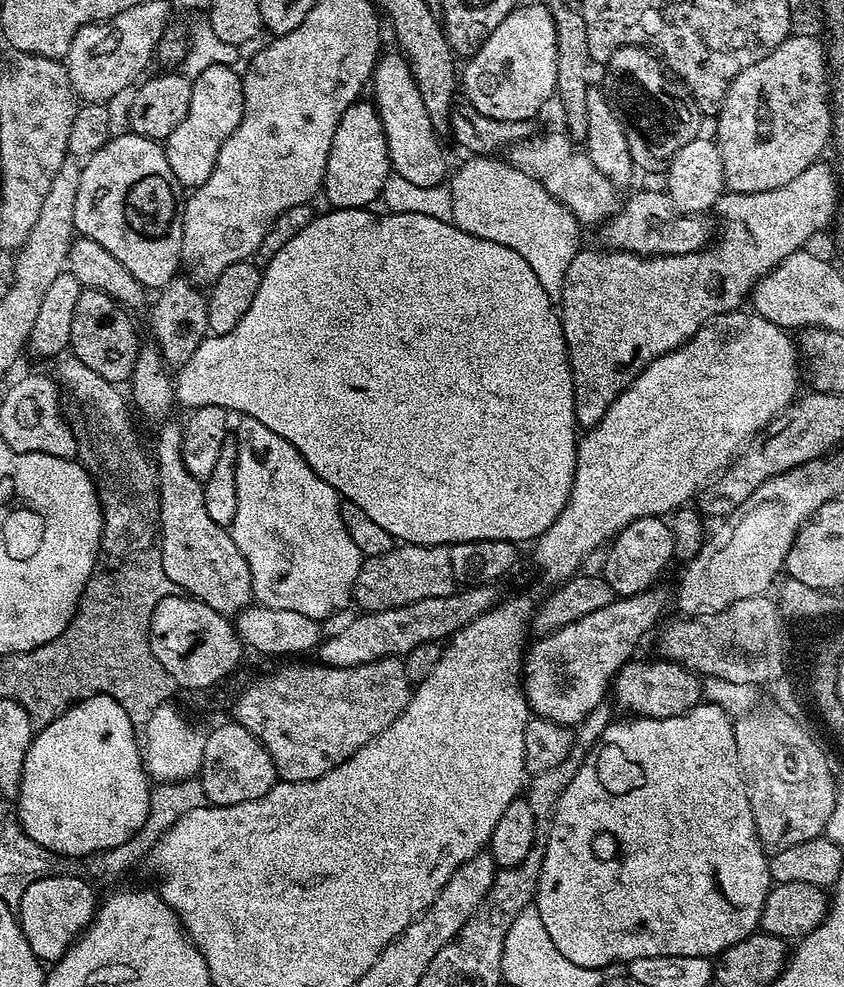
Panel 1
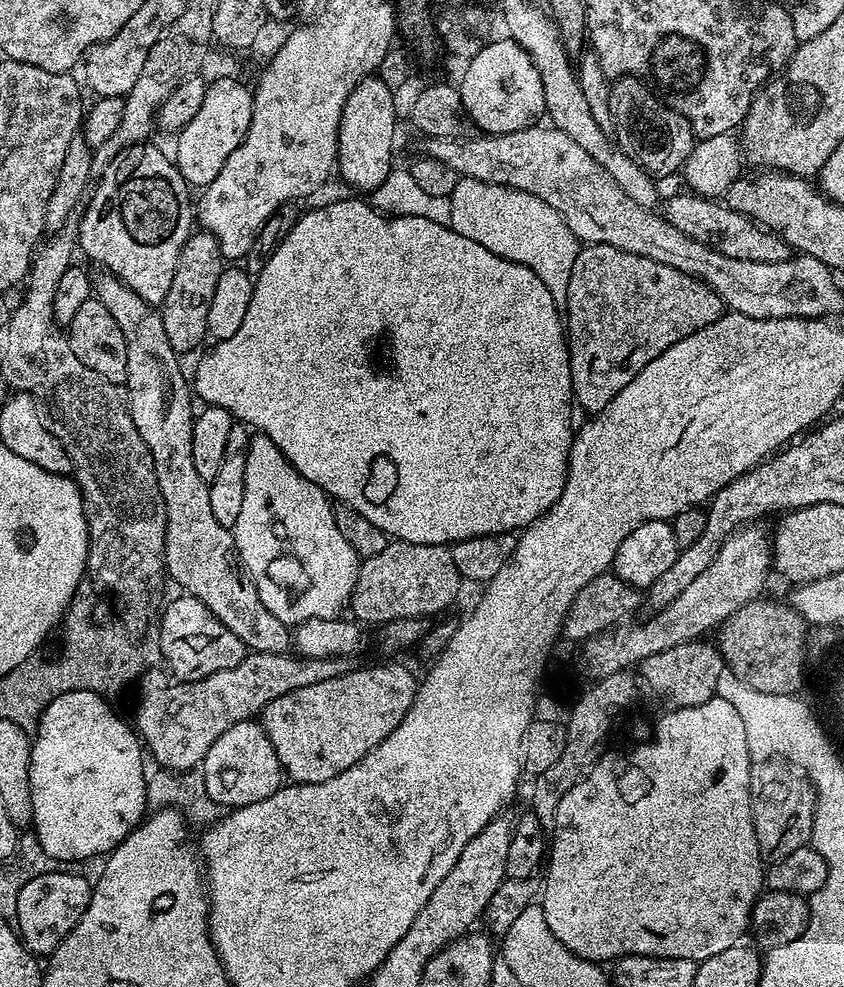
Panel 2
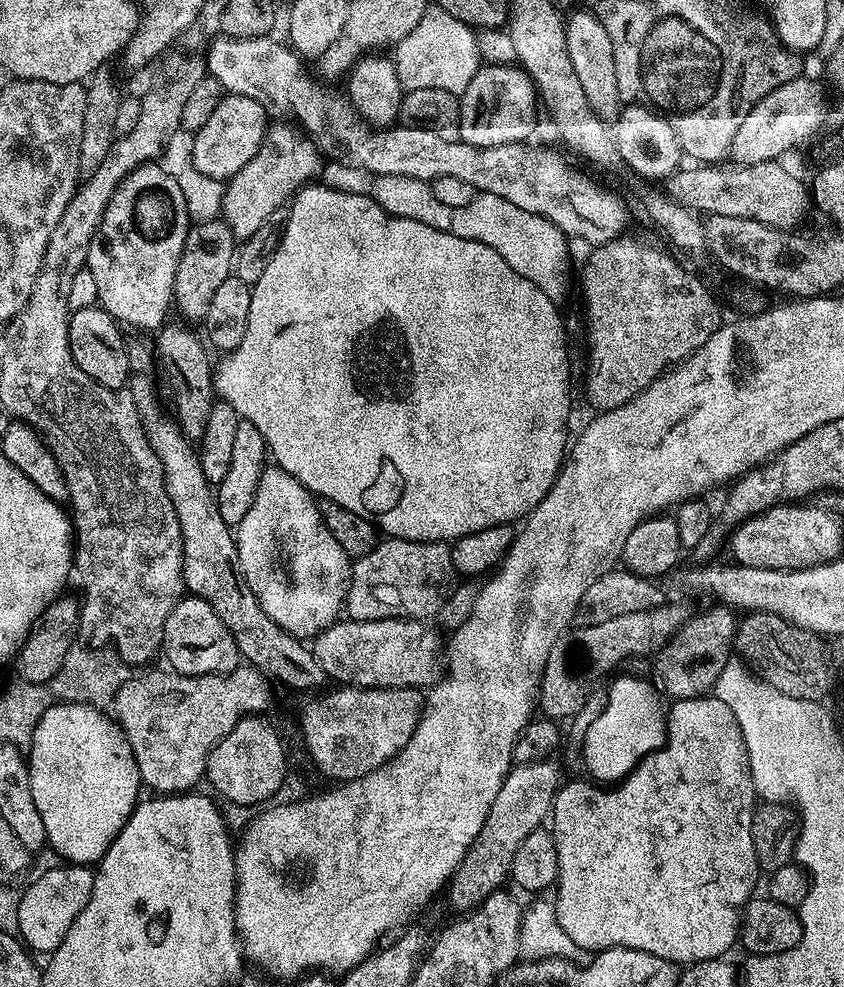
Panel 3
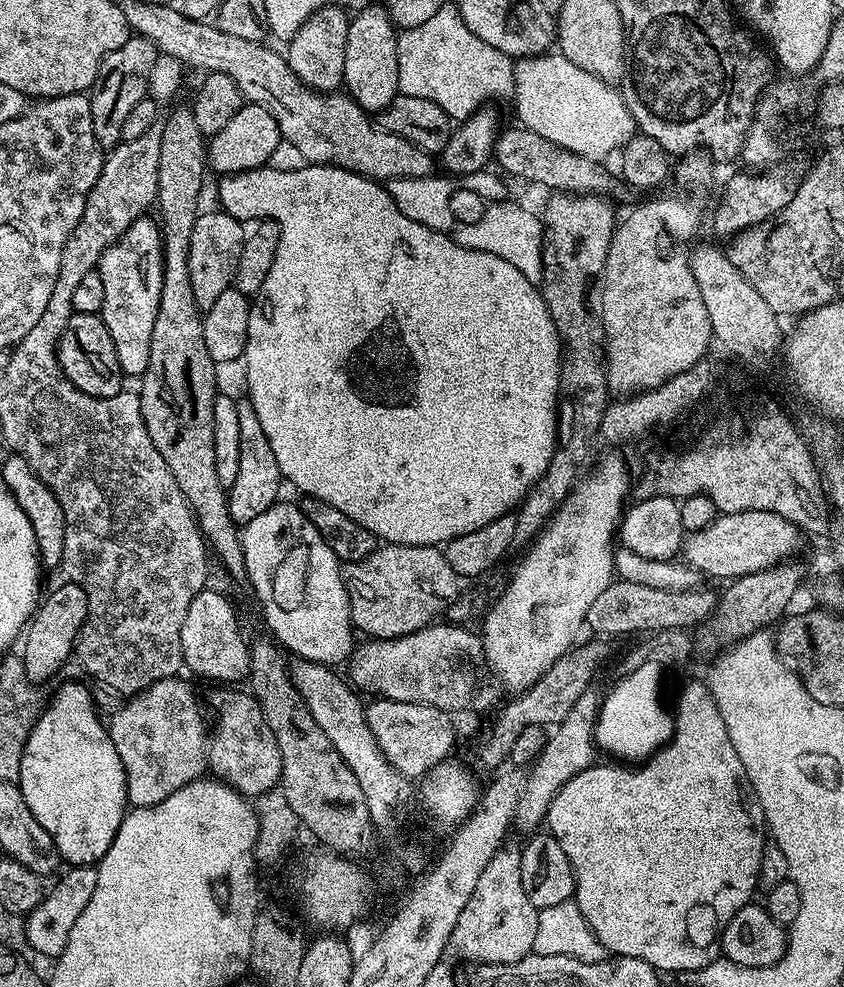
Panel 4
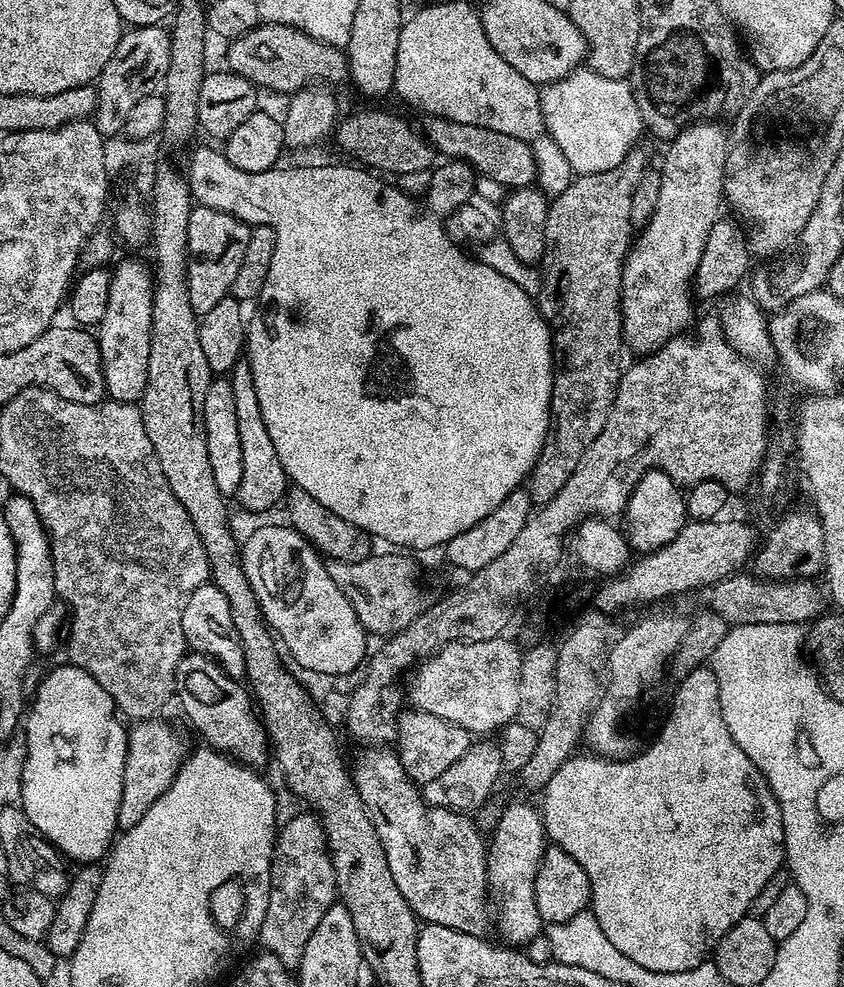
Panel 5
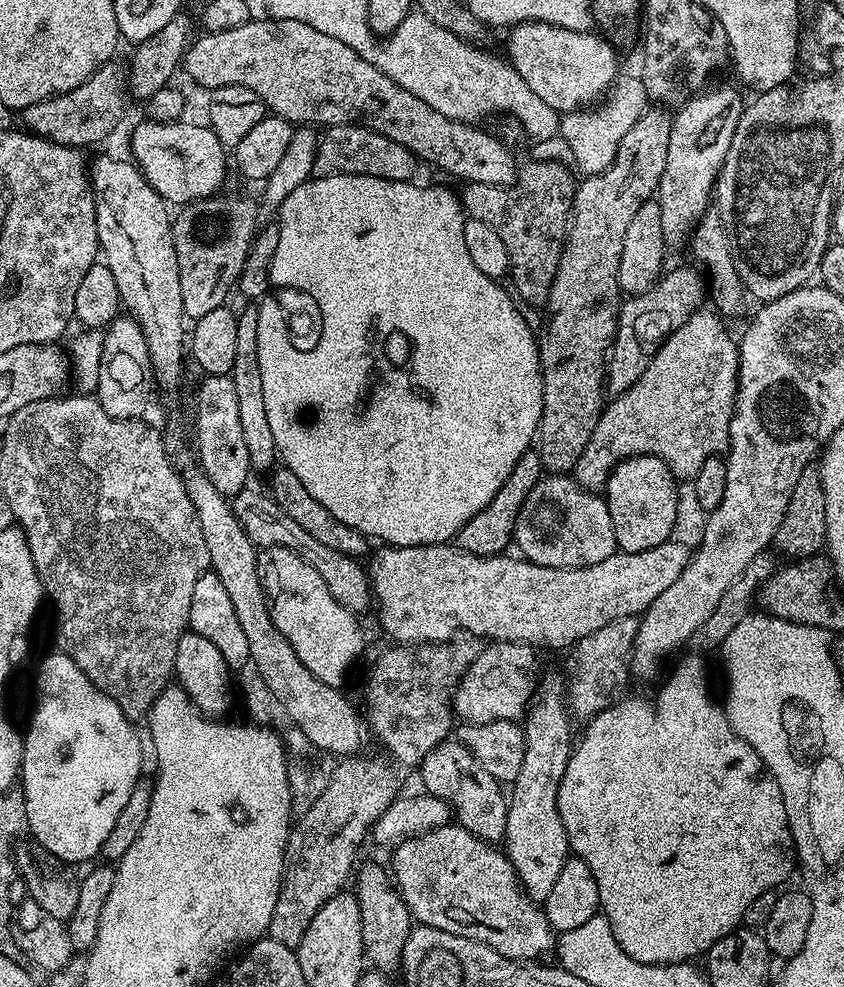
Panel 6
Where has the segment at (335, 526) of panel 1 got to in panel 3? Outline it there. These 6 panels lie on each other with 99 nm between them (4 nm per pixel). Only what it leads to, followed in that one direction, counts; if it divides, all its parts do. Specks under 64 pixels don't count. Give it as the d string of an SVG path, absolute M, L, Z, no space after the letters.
M275 466L265 467L260 474L260 488L256 491L250 511L240 524L235 525L234 535L238 546L238 562L250 590L254 590L262 610L266 610L266 614L274 618L282 630L291 636L316 638L341 619L348 595L350 558L346 550L338 546L334 534L326 530L324 519L320 517L317 497L303 488L286 470Z

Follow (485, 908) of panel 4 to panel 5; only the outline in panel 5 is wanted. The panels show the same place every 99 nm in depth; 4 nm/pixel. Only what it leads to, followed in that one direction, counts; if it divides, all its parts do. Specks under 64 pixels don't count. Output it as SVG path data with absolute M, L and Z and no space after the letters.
M512 804L508 809L505 810L504 813L500 816L500 821L496 824L496 829L492 832L492 840L487 841L486 844L488 850L488 887L490 889L490 900L494 905L494 920L498 925L498 932L500 928L500 936L499 939L503 941L505 945L508 946L524 946L520 944L528 944L532 939L535 938L536 935L541 935L542 932L542 921L540 919L540 915L538 914L538 902L534 902L534 884L536 879L538 878L538 866L542 862L542 858L544 857L544 850L546 847L546 833L544 831L544 818L539 807L536 808L532 804Z

